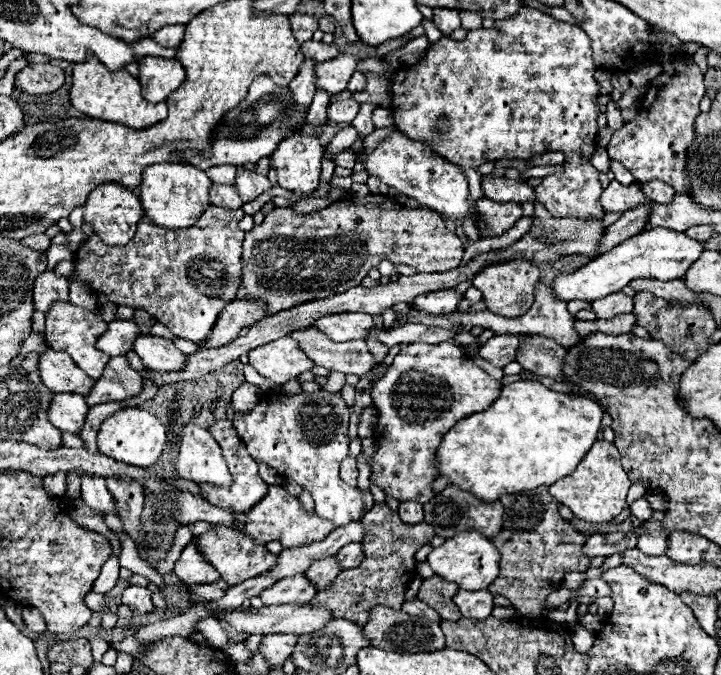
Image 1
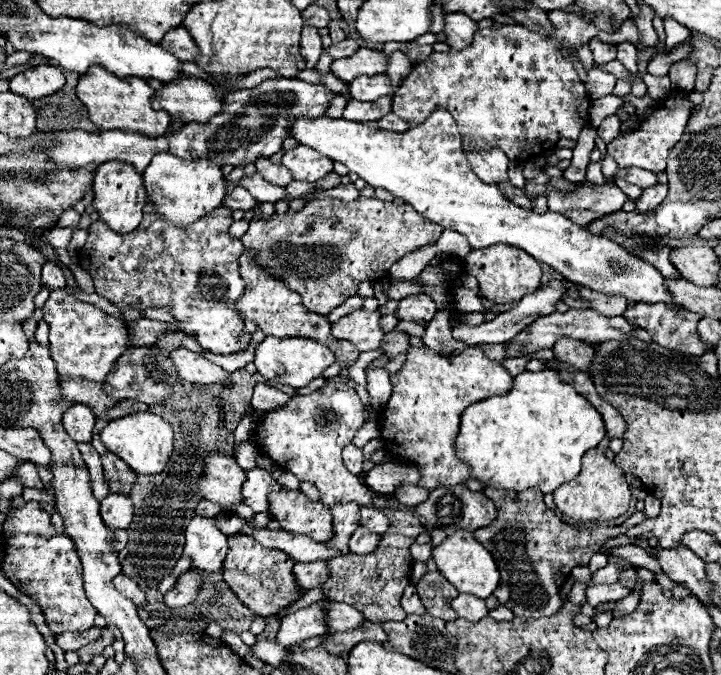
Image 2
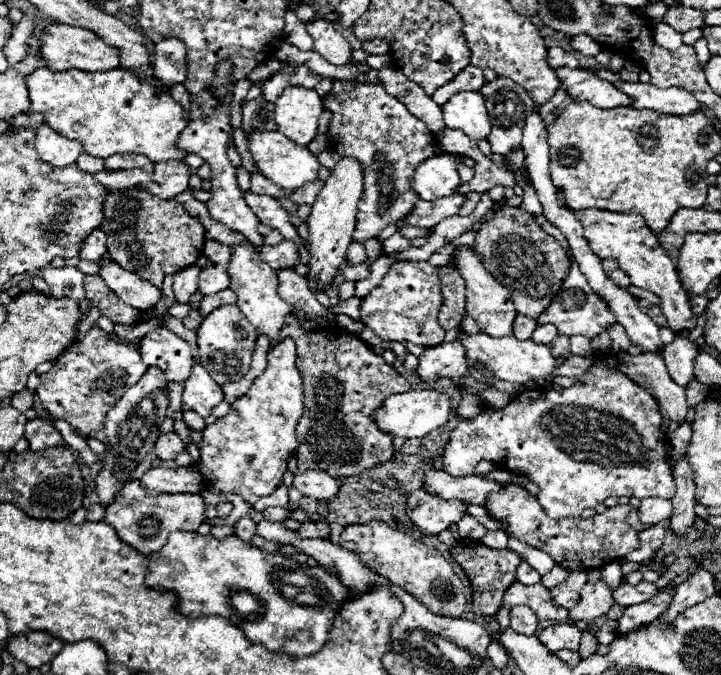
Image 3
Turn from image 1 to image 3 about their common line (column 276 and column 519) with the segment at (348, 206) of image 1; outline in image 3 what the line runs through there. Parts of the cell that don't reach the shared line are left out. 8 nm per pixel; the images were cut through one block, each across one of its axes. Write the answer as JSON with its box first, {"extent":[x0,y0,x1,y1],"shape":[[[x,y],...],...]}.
{"extent":[472,206,570,318],"shape":[[[504,206],[480,228],[480,232],[476,232],[472,248],[480,256],[484,268],[510,292],[516,310],[530,318],[536,318],[546,310],[546,306],[550,306],[550,300],[554,300],[570,272],[570,260],[564,248],[536,224],[532,214],[522,208]]]}

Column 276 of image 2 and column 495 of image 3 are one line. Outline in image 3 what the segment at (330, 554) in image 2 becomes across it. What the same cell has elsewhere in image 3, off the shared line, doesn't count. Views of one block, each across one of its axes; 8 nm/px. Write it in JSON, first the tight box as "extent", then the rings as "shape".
{"extent":[480,530,508,550],"shape":[[[488,530],[484,538],[480,538],[480,544],[492,548],[492,550],[504,550],[508,548],[508,534],[502,530]]]}

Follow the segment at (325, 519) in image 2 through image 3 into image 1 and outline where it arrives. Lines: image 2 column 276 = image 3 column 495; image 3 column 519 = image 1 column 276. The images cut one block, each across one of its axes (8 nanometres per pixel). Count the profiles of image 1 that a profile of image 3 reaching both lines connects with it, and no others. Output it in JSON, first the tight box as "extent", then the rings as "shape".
{"extent":[238,486,334,548],"shape":[[[270,486],[268,494],[264,496],[264,500],[260,500],[260,504],[256,504],[256,508],[250,508],[248,512],[240,514],[238,526],[240,526],[238,530],[242,534],[258,540],[260,544],[268,544],[270,540],[280,540],[284,548],[324,540],[334,530],[332,522],[318,518],[314,512],[312,514],[306,512],[304,506],[300,504],[300,500],[294,498],[292,494],[288,494],[282,486]]]}

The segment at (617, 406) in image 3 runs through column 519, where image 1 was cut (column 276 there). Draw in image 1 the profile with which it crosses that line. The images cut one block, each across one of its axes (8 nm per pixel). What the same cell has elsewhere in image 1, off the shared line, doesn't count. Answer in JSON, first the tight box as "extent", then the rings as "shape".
{"extent":[234,390,366,526],"shape":[[[318,390],[296,396],[274,394],[264,398],[252,412],[236,414],[234,426],[252,458],[266,462],[280,476],[294,480],[308,490],[320,518],[330,520],[334,526],[344,526],[366,514],[362,492],[344,484],[338,476],[338,468],[344,456],[348,456],[348,414],[348,404],[340,392],[330,394]]]}

